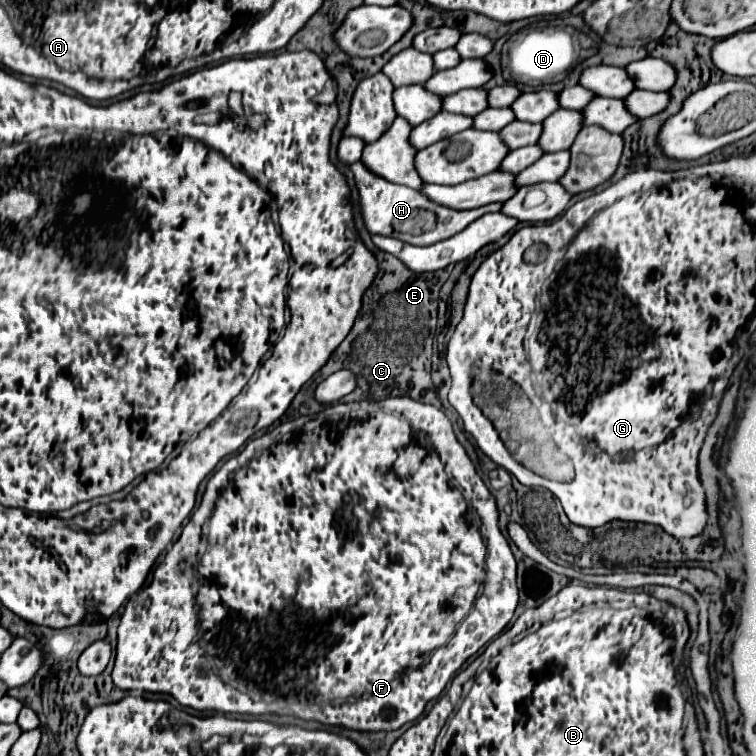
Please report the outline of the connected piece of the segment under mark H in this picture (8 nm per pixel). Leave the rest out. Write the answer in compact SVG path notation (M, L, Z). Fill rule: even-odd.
M356 161L352 165L352 173L354 173L356 185L360 191L360 205L362 205L362 215L364 215L364 223L366 223L368 231L372 235L374 233L390 235L390 237L402 239L404 243L412 243L412 245L438 243L442 239L448 239L448 237L464 231L478 217L502 209L502 203L490 203L490 205L484 205L478 209L468 209L468 211L456 211L456 209L438 205L438 203L430 201L422 191L410 189L406 185L396 185L396 183L390 183L390 181L378 177L362 161Z

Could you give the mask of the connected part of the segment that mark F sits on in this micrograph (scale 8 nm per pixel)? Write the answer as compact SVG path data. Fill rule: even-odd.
M388 397L388 399L382 399L382 401L368 401L368 399L364 399L364 401L354 401L354 403L334 403L334 405L328 405L328 407L324 407L324 409L322 409L322 411L318 411L318 413L314 413L314 415L304 415L304 417L298 417L298 419L290 419L290 421L286 421L286 423L280 423L280 425L278 425L278 427L274 427L274 429L272 429L272 431L266 431L266 433L264 433L264 435L260 435L260 437L256 437L256 439L252 439L252 441L250 441L250 443L248 443L248 445L246 445L246 447L244 447L244 450L243 450L243 451L242 451L242 453L240 453L240 455L236 455L236 457L232 457L232 459L230 459L230 461L228 461L228 463L224 463L224 464L223 464L223 465L222 465L222 466L221 466L221 468L220 468L220 469L219 469L219 471L218 471L218 470L216 470L216 471L215 471L215 473L213 473L213 475L212 475L212 476L211 476L211 478L210 478L210 479L209 479L209 481L208 481L208 483L207 483L207 486L206 486L206 489L205 489L205 491L204 491L204 493L203 493L203 496L202 496L202 500L201 500L201 503L200 503L200 505L199 505L199 507L198 507L198 509L196 509L196 510L195 510L195 511L194 511L194 512L193 512L193 514L192 514L192 515L191 515L191 517L190 517L190 520L189 520L189 522L188 522L188 523L187 523L187 524L186 524L186 525L185 525L185 526L184 526L184 527L183 527L183 528L182 528L182 533L181 533L181 535L180 535L180 537L179 537L179 539L178 539L178 540L177 540L177 541L176 541L176 542L175 542L175 543L174 543L174 545L172 545L172 549L170 549L170 551L168 551L168 553L166 553L166 557L164 557L164 561L162 561L162 563L160 563L160 565L158 565L158 569L156 569L156 571L154 571L154 577L152 577L152 583L150 583L150 585L148 585L148 587L144 587L144 589L140 589L140 591L138 591L138 593L136 593L136 595L134 595L134 597L132 597L132 599L130 599L130 601L128 601L128 605L126 605L126 611L124 611L124 615L122 615L122 619L120 619L120 625L118 625L118 647L116 647L116 663L114 663L114 671L112 671L112 681L114 681L114 685L116 685L116 687L118 687L118 689L122 689L122 691L148 691L148 693L168 693L168 695L172 695L172 697L174 697L174 699L176 699L176 701L178 701L178 703L180 703L180 705L184 705L184 707L192 707L192 709L196 709L196 711L218 711L218 713L240 713L240 715L264 715L264 713L276 713L276 715L292 715L292 717L298 717L298 719L302 719L302 721L318 721L318 723L322 723L322 725L332 725L332 727L346 727L346 729L352 729L352 731L372 731L372 733L378 733L378 731L394 731L394 729L400 729L400 727L402 727L402 725L406 725L406 723L412 723L412 721L414 721L414 719L418 719L418 717L420 717L420 715L422 715L422 711L424 711L424 707L426 707L426 703L428 703L428 701L432 701L432 699L436 699L436 697L438 697L438 695L440 695L440 693L442 693L442 689L444 689L444 687L446 687L446 683L448 683L448 679L450 679L450 677L454 677L454 675L456 675L456 673L458 673L458 669L460 669L460 667L462 667L462 663L464 663L464 661L466 661L466 659L468 659L468 657L472 657L472 655L474 655L474 653L478 653L478 651L480 651L480 649L482 649L482 647L484 647L484 645L486 645L486 643L488 643L488 641L490 641L490 639L492 639L492 637L496 637L496 635L498 635L498 633L500 633L500 631L502 631L502 629L504 629L504 627L506 627L506 625L508 625L508 623L510 623L510 619L512 619L512 615L514 615L514 609L516 609L516 605L518 605L518 585L516 585L516 559L514 559L514 555L512 555L512 551L510 551L510 545L508 545L508 539L506 539L506 537L504 537L504 535L502 535L502 531L500 531L500 527L498 527L498 507L496 507L496 499L494 499L494 495L492 495L492 493L490 493L490 491L488 491L488 489L486 489L486 485L484 485L484 481L482 481L482 479L480 479L480 477L478 477L478 473L476 473L476 469L474 469L474 465L472 465L472 461L470 461L470 457L468 457L468 455L466 455L466 451L464 451L464 447L462 447L462 445L460 445L460 443L458 443L458 439L456 439L456 435L454 435L454 429L453 429L453 423L452 423L452 422L451 422L451 421L450 421L450 420L448 420L448 417L446 417L446 415L444 415L444 411L443 411L443 408L442 408L442 409L439 409L439 408L437 408L437 407L435 407L435 406L433 406L433 405L431 405L431 404L425 404L425 403L422 403L422 402L419 402L419 401L414 401L414 399L410 399L410 397ZM207 521L208 521L208 537L206 537L206 549L204 549L204 553L202 553L202 555L200 555L200 559L198 559L198 565L196 565L196 553L200 553L200 536L201 536L201 531L202 531L202 527L203 527L203 525L204 525L204 524L205 524L205 523L206 523L206 522L207 522ZM482 521L484 521L484 537L488 537L488 581L484 581L484 579L486 579L486 571L484 571L484 559L486 559L486 543L484 543L484 537L482 537L482 533L480 533L480 525L482 525ZM196 579L198 579L198 583L200 583L200 585L198 585L198 591L196 591L196 597L194 597L194 585L192 585L192 583L196 583ZM480 583L484 583L484 593L480 593L480 601L476 601L476 597L478 597L478 591L480 591ZM196 603L198 603L198 607L200 607L200 611L198 611L198 615L196 615L196 613L194 613L194 605L196 605Z

